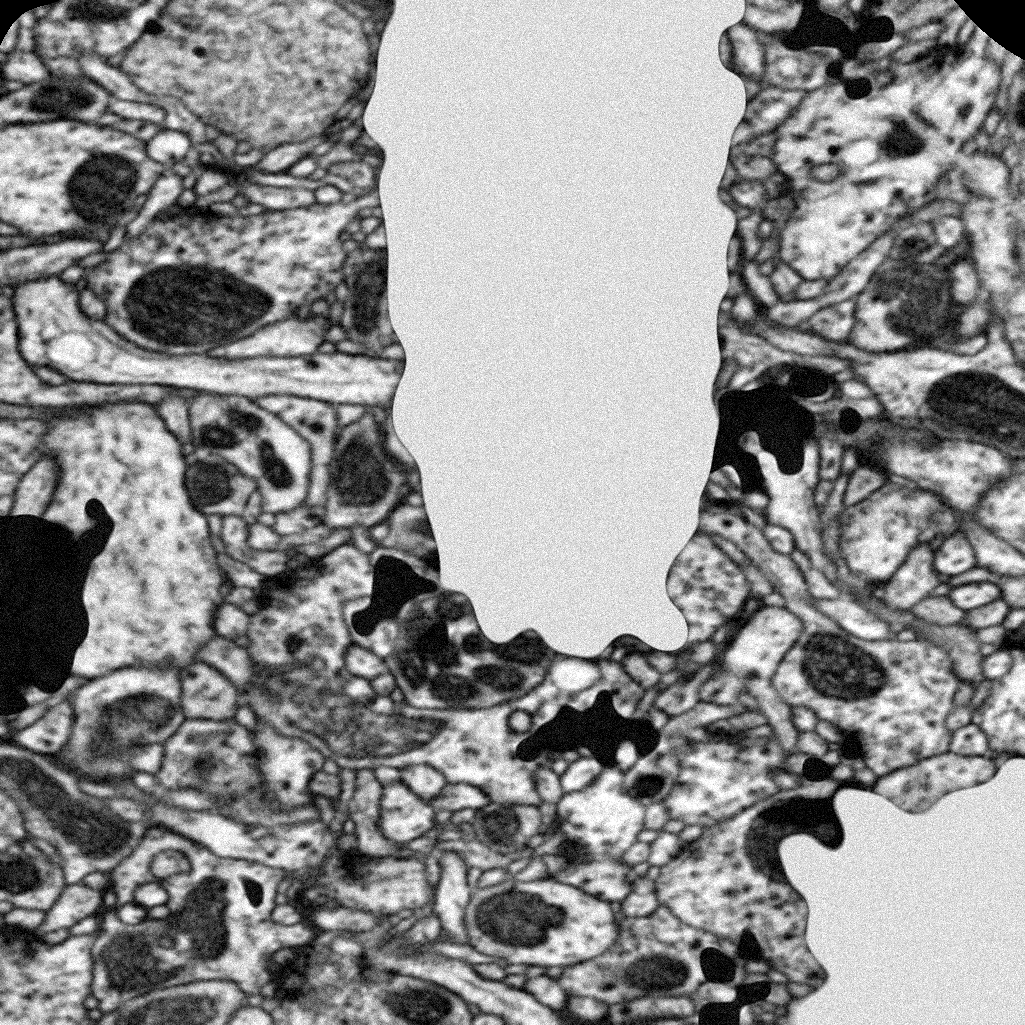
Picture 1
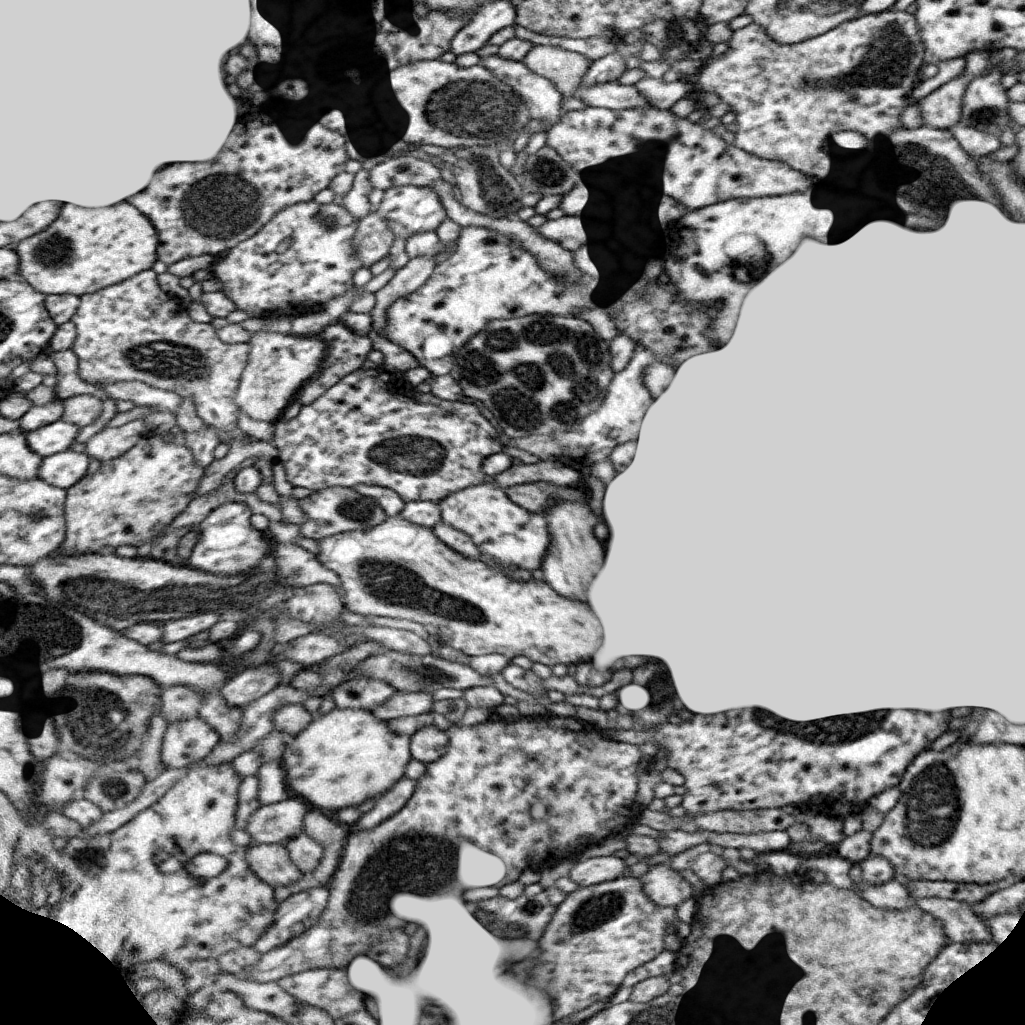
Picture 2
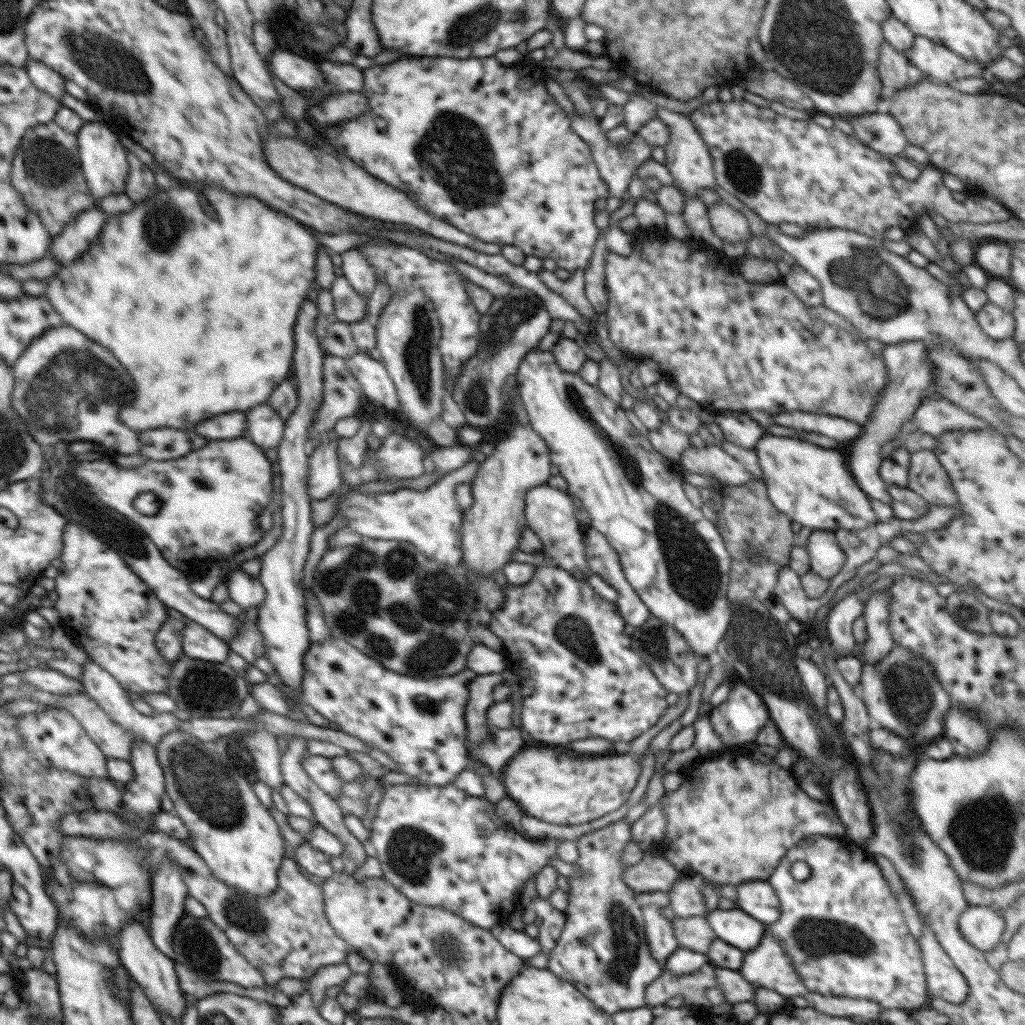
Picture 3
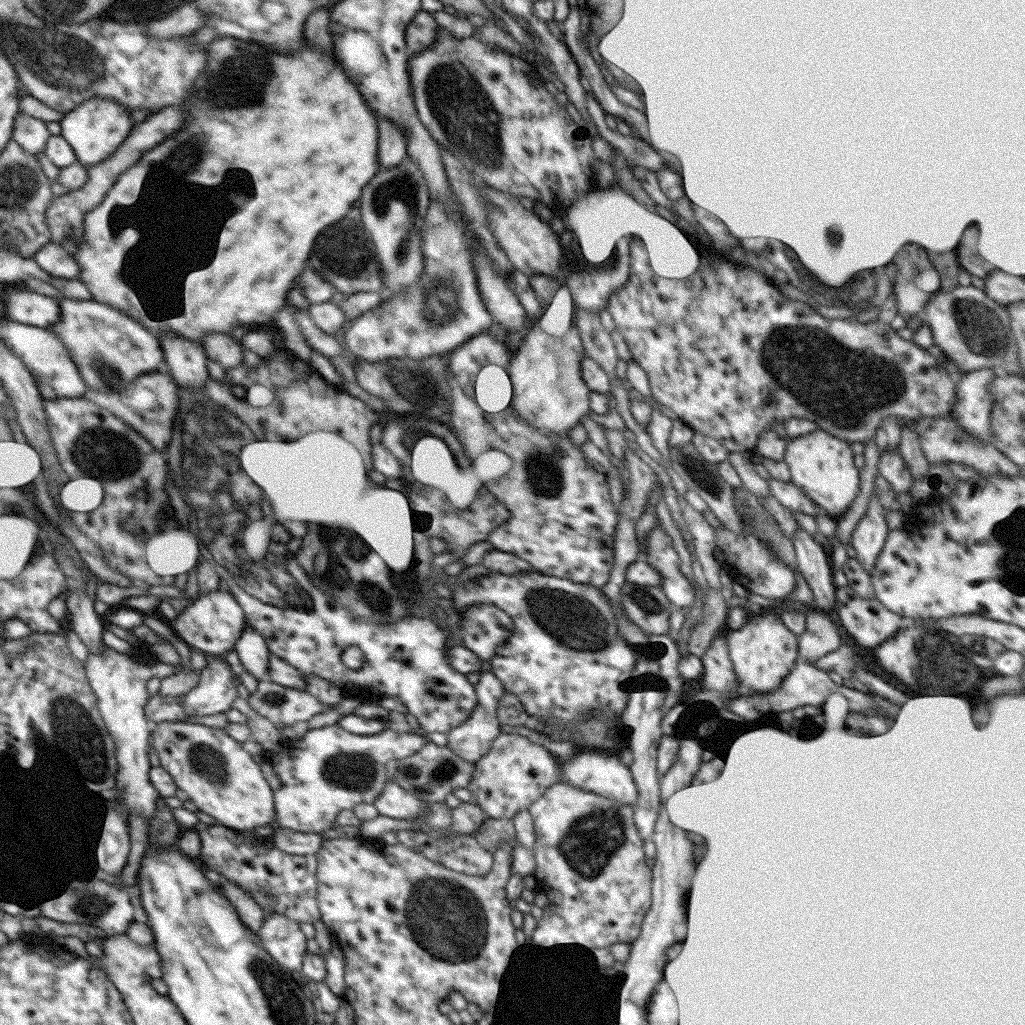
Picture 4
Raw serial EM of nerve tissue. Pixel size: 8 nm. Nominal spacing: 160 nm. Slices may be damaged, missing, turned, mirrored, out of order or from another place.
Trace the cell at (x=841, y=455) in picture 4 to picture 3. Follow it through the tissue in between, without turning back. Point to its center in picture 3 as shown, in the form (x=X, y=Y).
(x=812, y=486)

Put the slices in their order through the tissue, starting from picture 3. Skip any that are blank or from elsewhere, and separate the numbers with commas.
3, 2, 1, 4

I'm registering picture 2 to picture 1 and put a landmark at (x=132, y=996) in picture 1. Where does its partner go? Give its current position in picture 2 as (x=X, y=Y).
(x=883, y=9)

